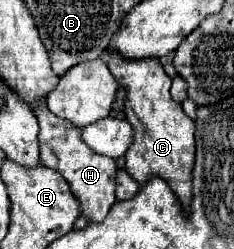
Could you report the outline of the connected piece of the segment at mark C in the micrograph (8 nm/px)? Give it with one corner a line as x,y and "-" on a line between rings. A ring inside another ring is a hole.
111,54
107,58
109,70
115,80
127,90
125,114
133,124
135,140
125,154
125,170
133,176
133,180
143,186
151,178
159,176
169,184
169,188
177,194
179,202
189,212
193,200
193,162
195,162
195,122
183,112
181,104
177,104
169,96
171,78
165,74
159,60
127,60

